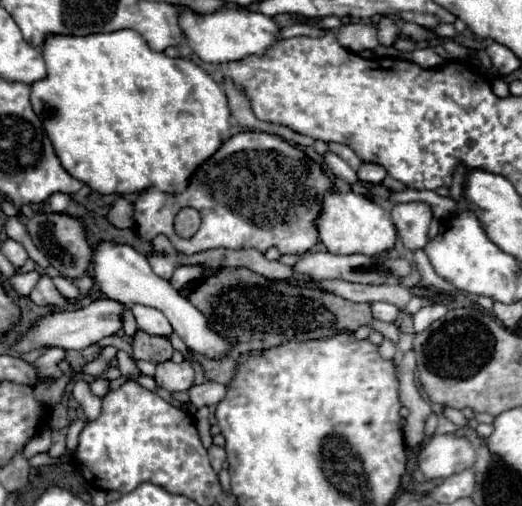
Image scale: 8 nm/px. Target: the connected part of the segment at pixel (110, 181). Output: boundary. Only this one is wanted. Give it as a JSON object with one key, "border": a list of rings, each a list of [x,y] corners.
{"border":[[[121,29],[121,31],[111,31],[111,33],[93,33],[93,35],[85,35],[85,37],[77,37],[77,35],[49,35],[45,39],[45,43],[41,45],[41,53],[47,65],[47,77],[41,81],[31,83],[31,105],[35,115],[41,119],[43,129],[47,133],[47,137],[51,137],[55,155],[59,157],[63,169],[67,169],[67,173],[71,173],[75,179],[87,183],[93,191],[97,193],[117,193],[117,195],[125,195],[125,193],[135,193],[135,191],[143,191],[151,185],[159,187],[161,191],[167,193],[175,193],[187,187],[187,181],[191,177],[191,173],[203,163],[207,161],[215,149],[219,149],[223,145],[223,141],[227,141],[231,137],[231,125],[229,125],[229,107],[227,107],[227,97],[223,93],[223,89],[219,87],[219,83],[215,83],[211,79],[211,75],[207,75],[199,65],[195,65],[191,59],[171,59],[165,53],[153,51],[149,49],[149,45],[143,41],[143,37],[139,33],[135,33],[133,29]]]}

